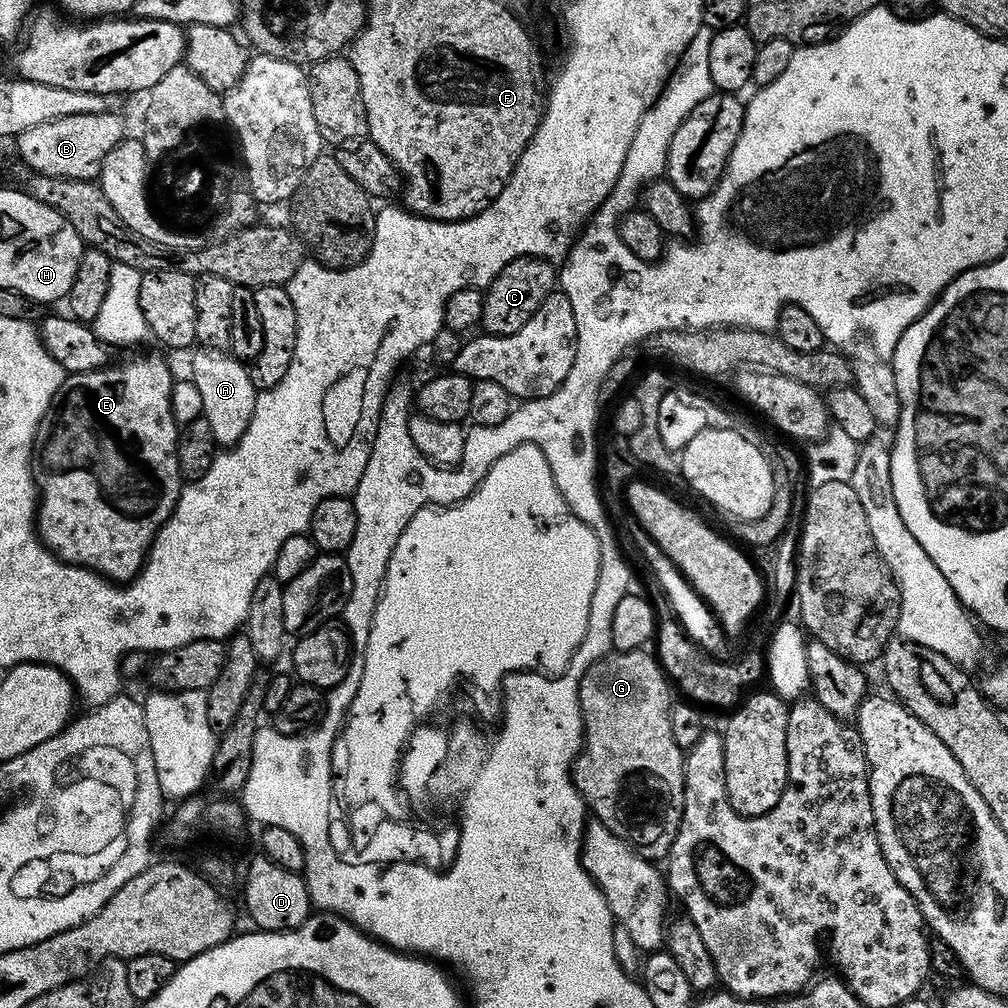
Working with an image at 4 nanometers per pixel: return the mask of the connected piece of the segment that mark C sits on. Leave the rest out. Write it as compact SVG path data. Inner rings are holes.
M519 256L512 259L487 285L481 327L487 335L514 334L537 312L538 306L552 294L558 280L555 265L544 257Z

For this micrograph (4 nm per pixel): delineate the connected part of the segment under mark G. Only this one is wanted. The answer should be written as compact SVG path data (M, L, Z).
M641 650L639 652L617 652L604 656L601 660L595 660L586 670L586 674L580 680L580 709L584 719L584 742L580 745L580 752L576 756L576 763L572 766L572 780L576 784L576 789L580 792L580 797L584 799L587 811L595 819L600 820L622 842L626 842L642 858L653 862L660 862L667 857L670 846L678 834L678 826L682 822L682 810L684 809L684 757L685 753L674 742L674 730L670 730L670 714L674 697L670 681L664 675L660 661L656 659L651 651Z

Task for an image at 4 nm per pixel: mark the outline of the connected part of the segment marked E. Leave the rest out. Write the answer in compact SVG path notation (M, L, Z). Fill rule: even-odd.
M136 356L125 364L113 363L106 368L89 372L73 372L65 375L62 386L58 386L56 399L40 419L36 431L36 440L32 443L32 478L38 489L38 507L36 510L36 530L40 543L55 554L65 564L79 564L91 572L98 572L106 580L127 582L135 578L144 567L154 538L160 527L168 521L174 506L180 497L182 477L178 466L176 443L180 437L180 428L172 416L172 385L174 375L168 364L160 356Z

